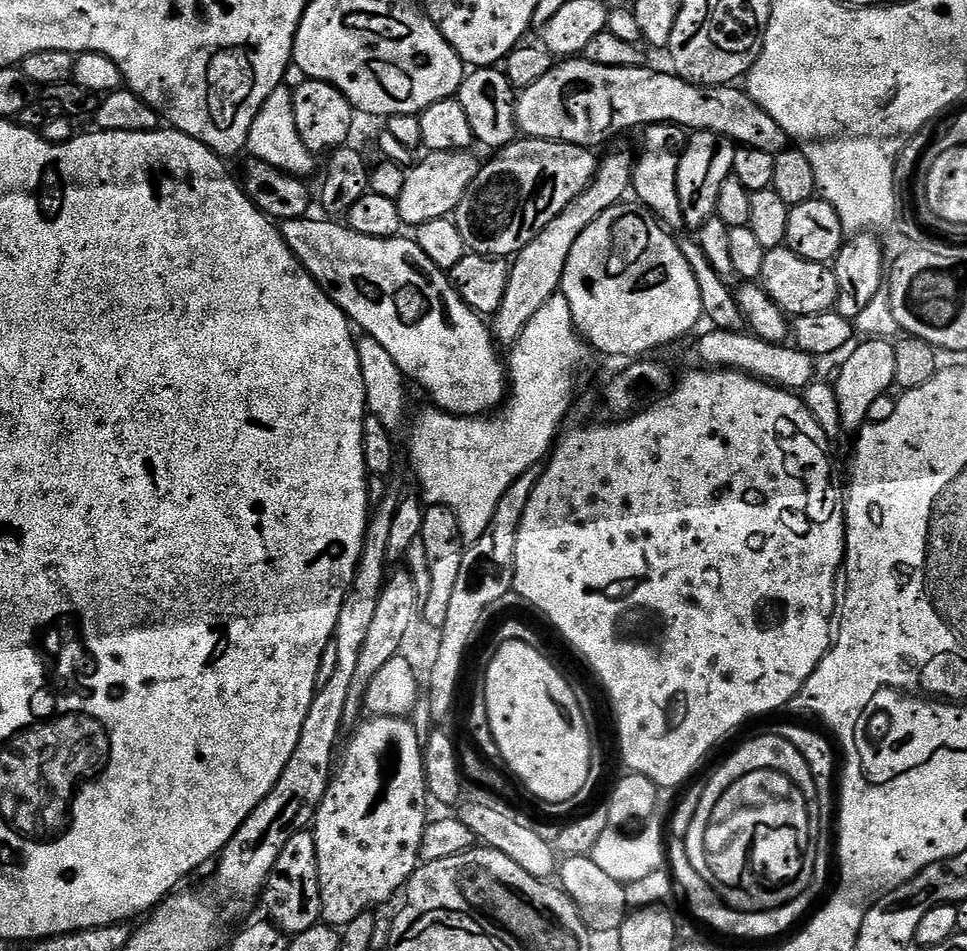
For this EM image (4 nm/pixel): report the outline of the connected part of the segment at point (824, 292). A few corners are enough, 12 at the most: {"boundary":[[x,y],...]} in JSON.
{"boundary":[[786,246],[759,283],[789,318],[831,312],[838,278]]}

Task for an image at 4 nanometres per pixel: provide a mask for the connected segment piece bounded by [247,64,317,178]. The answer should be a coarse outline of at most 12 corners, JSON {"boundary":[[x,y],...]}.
{"boundary":[[289,65],[254,126],[247,151],[297,178],[317,160],[302,142],[293,91],[308,80]]}

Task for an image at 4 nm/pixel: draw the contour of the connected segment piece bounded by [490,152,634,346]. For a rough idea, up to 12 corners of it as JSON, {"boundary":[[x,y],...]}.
{"boundary":[[633,153],[599,161],[578,194],[516,253],[492,335],[511,346],[561,291],[574,242],[629,195]]}

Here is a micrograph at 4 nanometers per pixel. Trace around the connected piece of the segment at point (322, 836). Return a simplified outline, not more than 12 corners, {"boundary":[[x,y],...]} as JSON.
{"boundary":[[365,719],[314,817],[320,919],[401,891],[430,823],[422,736]]}

